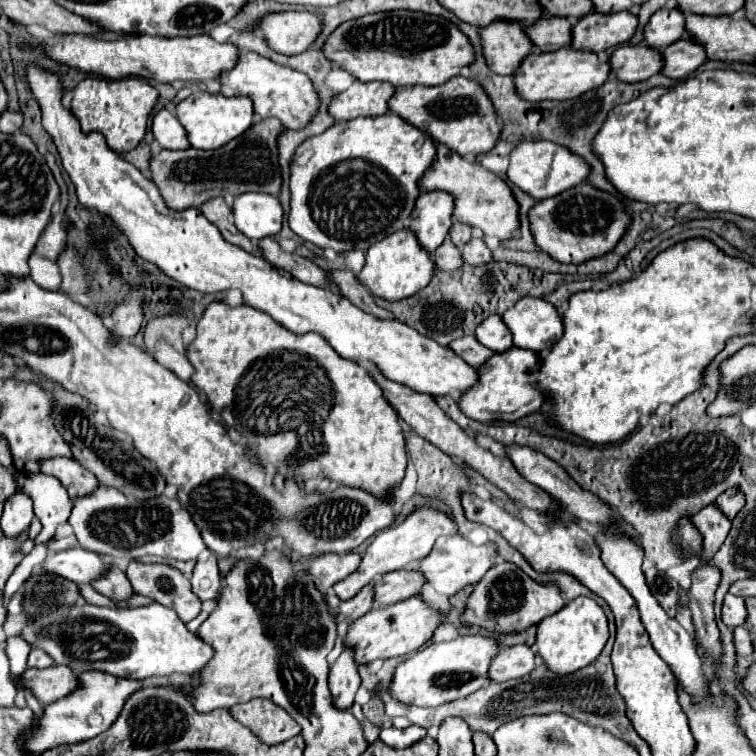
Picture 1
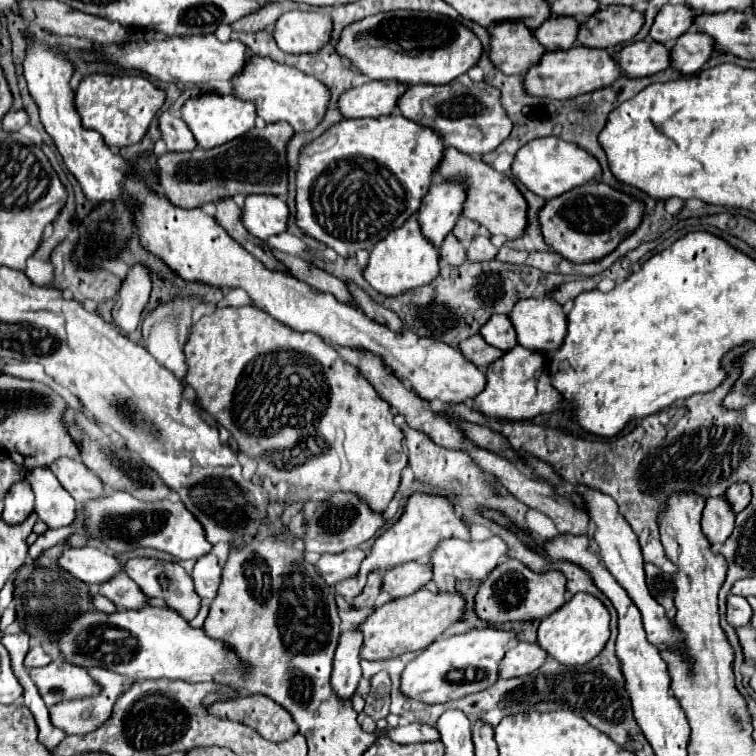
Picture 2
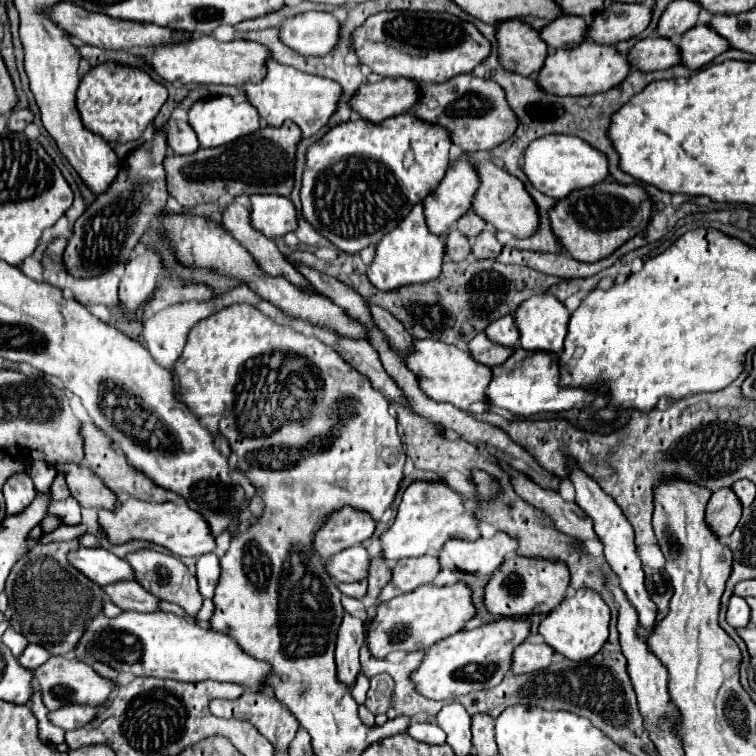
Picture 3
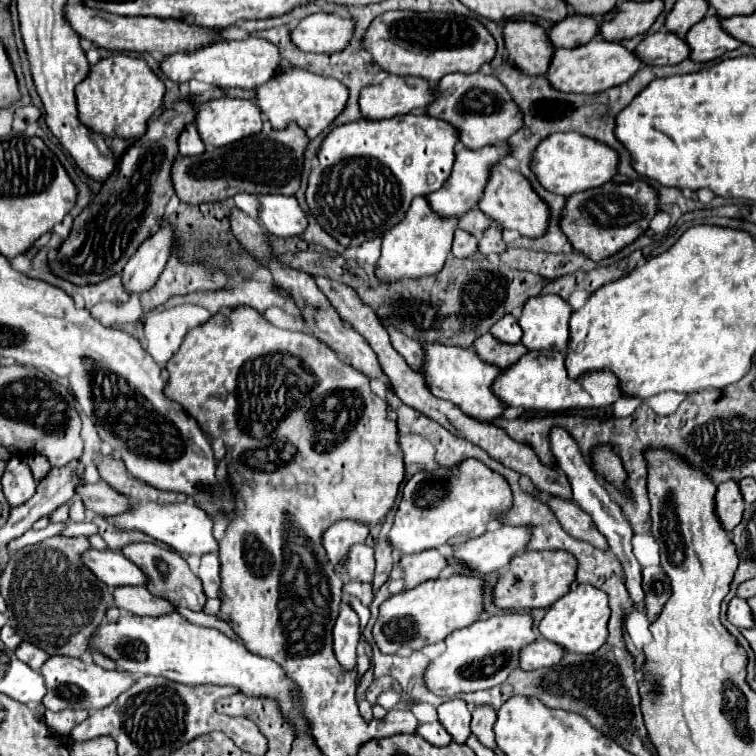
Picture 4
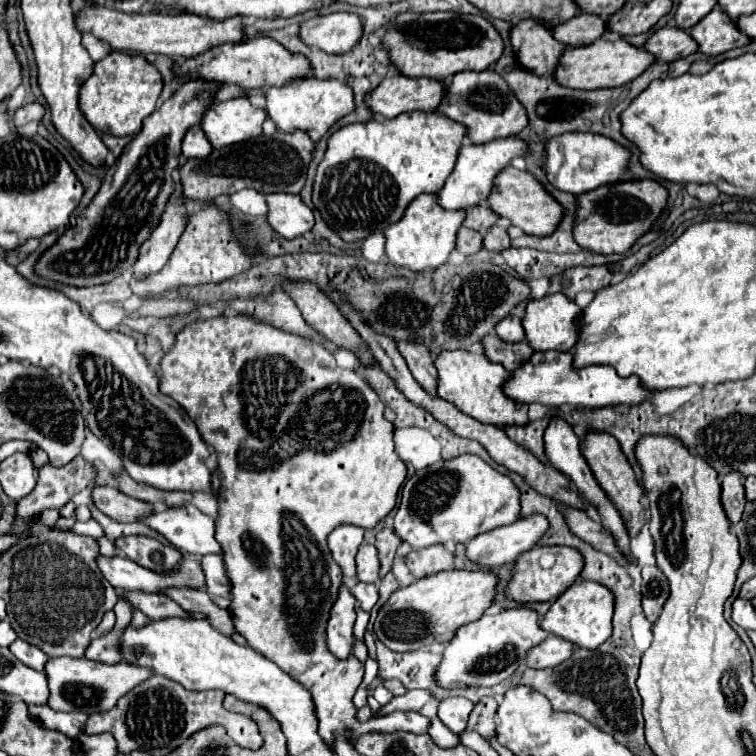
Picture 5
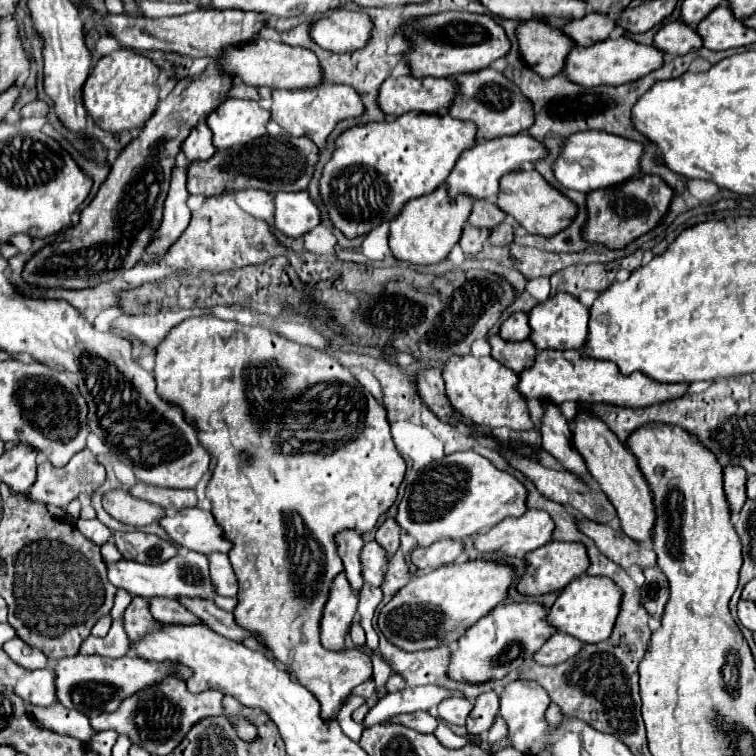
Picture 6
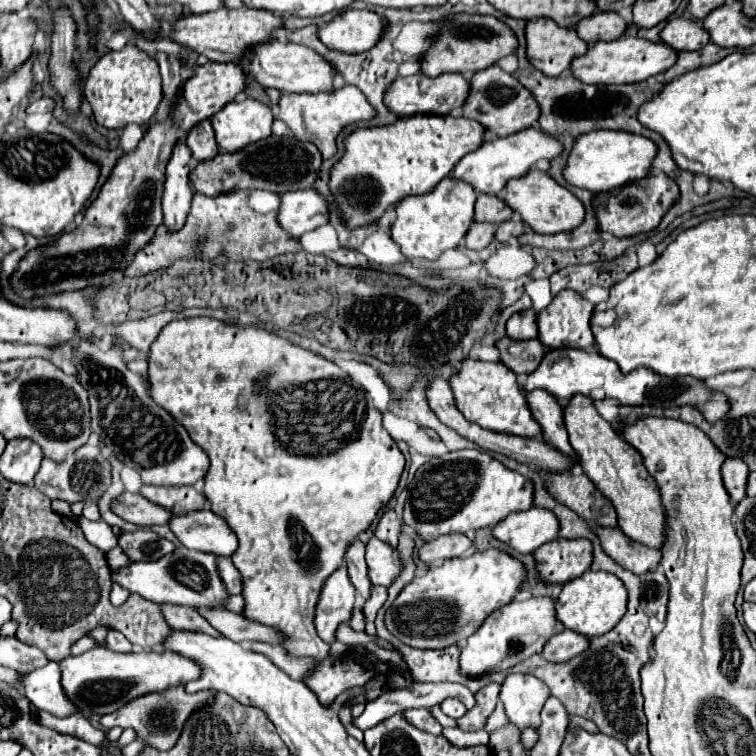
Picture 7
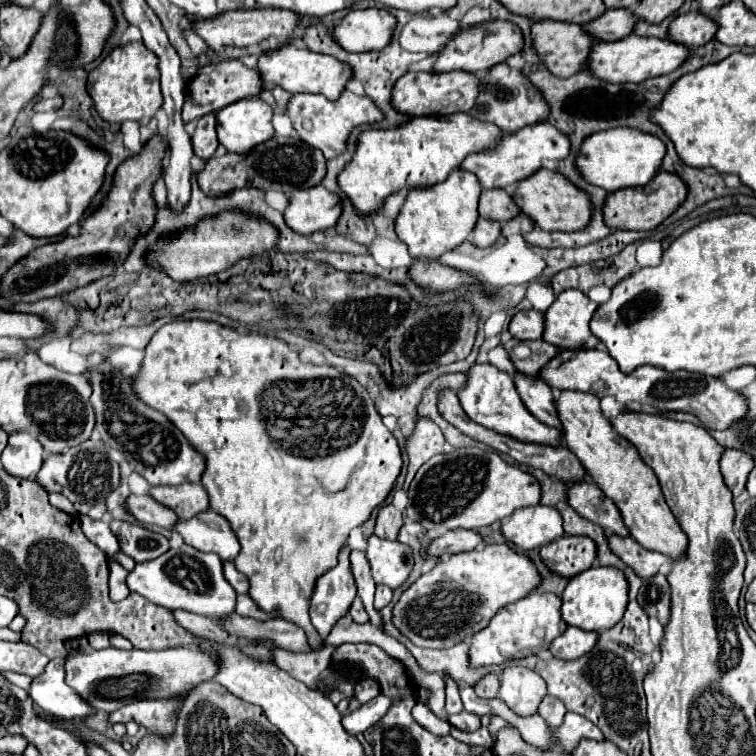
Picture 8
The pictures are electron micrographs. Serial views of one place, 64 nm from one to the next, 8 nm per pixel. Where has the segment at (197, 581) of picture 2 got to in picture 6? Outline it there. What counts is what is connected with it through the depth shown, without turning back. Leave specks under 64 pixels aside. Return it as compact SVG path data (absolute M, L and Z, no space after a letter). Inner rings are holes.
M210 554L208 566L210 566L212 584L216 584L216 594L236 596L238 584L236 584L236 576L232 572L232 566L228 562L228 556L226 554Z

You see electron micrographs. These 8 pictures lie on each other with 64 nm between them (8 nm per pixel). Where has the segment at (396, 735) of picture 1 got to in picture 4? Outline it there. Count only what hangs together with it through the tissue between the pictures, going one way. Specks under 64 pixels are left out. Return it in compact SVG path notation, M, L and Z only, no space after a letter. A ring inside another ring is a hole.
M432 722L432 724L420 724L416 730L418 736L424 736L430 744L434 746L446 746L452 740L448 738L448 732L444 732L444 726L440 722Z

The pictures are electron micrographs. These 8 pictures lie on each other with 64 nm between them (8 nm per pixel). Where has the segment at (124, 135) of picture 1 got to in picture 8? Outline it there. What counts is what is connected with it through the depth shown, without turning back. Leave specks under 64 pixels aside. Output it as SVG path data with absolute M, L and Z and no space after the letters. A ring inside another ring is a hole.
M132 42L122 48L114 48L102 62L88 74L88 94L94 102L98 116L110 124L122 124L126 120L152 118L162 106L160 70L156 54L142 42Z

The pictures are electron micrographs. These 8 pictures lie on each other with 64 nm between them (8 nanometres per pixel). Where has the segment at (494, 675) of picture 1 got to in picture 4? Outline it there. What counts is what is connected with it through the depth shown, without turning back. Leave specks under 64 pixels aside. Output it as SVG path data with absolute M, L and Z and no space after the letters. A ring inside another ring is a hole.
M540 633L537 639L520 650L520 668L522 670L538 670L560 662L564 650L552 642L548 642Z

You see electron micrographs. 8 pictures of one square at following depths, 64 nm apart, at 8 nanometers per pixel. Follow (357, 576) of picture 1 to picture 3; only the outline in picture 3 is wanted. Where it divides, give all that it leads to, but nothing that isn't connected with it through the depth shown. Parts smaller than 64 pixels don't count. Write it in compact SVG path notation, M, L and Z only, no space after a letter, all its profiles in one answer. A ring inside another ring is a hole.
M412 482L402 498L402 504L398 508L396 520L394 524L380 536L380 556L384 560L402 560L402 558L416 558L416 556L432 555L438 556L440 550L444 546L444 542L458 538L458 540L478 540L478 520L474 518L474 514L470 514L470 510L466 508L466 498L458 496L450 486L442 484L442 482ZM352 582L352 584L336 584L340 588L342 594L346 596L352 596L352 598L360 598L366 594L366 582Z

